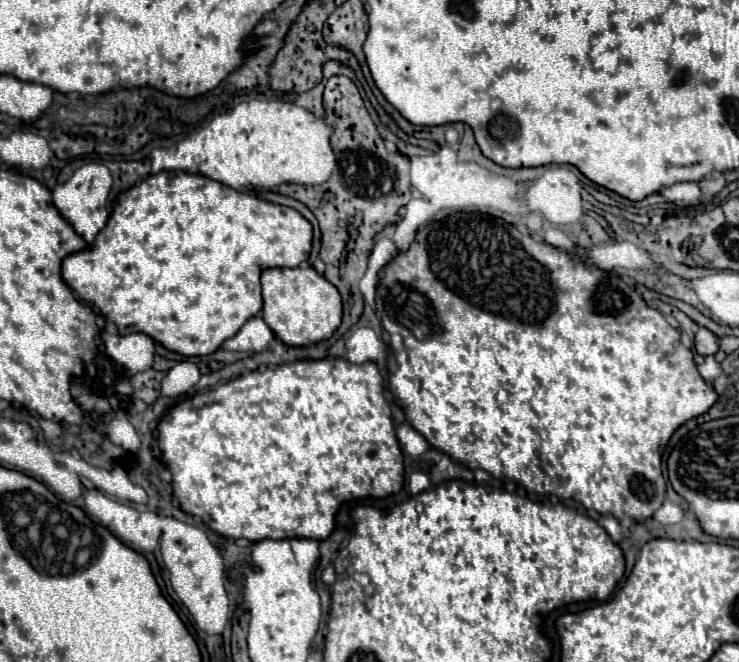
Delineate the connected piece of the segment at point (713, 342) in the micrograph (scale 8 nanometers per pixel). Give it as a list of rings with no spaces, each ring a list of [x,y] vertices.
[[[700,327],[696,331],[696,351],[700,355],[704,355],[704,357],[706,355],[714,355],[718,351],[718,337],[712,335],[712,331]]]

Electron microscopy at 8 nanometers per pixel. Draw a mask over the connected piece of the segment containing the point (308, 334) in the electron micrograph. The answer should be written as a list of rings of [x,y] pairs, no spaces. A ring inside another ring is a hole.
[[[312,265],[262,271],[262,297],[262,319],[270,325],[276,337],[290,347],[306,347],[330,339],[342,323],[340,293]]]

